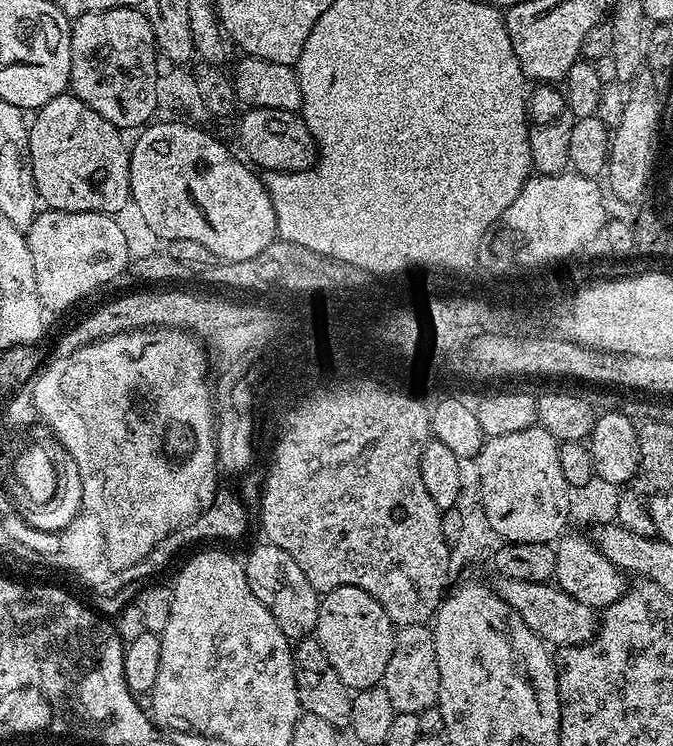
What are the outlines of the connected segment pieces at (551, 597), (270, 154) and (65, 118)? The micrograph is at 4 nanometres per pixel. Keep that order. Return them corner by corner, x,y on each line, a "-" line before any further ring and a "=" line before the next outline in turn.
503,578
499,581
498,591
504,601
514,609
518,618
534,630
534,634
545,645
560,644
564,648
573,648
575,644
584,644
598,631
598,616
588,604
578,602
573,596
563,592
552,582
518,582
518,578
=
249,107
245,112
248,113
241,118
236,132
240,135
239,151
246,157
249,165
257,169
264,168
265,173
305,172
316,163
318,159
316,143
303,115
287,112
281,108
=
65,94
50,98
31,117
29,134
29,156
33,166
33,178
37,186
39,199
49,209
58,212
106,212
120,214
124,207
129,207
132,191
130,190
130,148
122,137
121,129
115,128
98,110
90,110
86,102
76,96

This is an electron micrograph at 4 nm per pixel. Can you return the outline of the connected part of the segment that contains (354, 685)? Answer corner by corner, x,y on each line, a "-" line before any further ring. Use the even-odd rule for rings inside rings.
338,586
320,596
314,636
326,658
330,658
330,666
334,666
338,678
350,689
375,688
383,681
386,662
394,654
396,629
380,603
374,602
366,590
358,590
358,586

